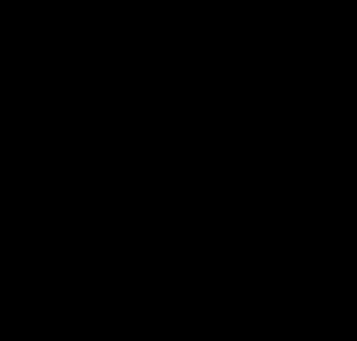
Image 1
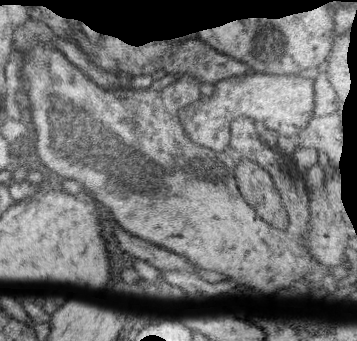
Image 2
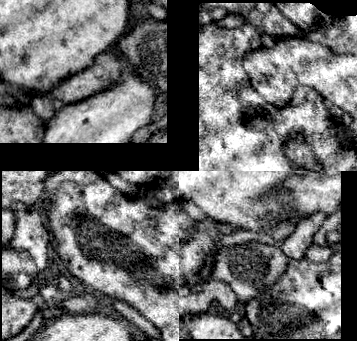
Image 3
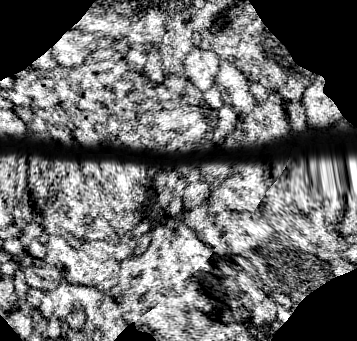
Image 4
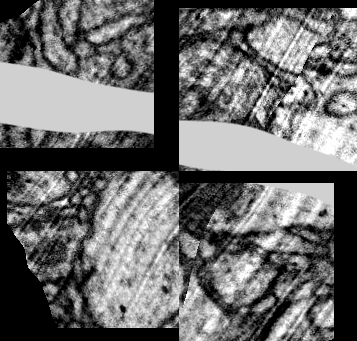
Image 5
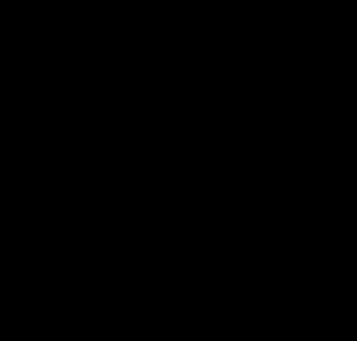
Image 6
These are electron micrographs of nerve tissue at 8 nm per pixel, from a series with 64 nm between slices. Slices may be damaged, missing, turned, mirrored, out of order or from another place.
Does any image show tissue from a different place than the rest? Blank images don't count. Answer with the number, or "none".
4

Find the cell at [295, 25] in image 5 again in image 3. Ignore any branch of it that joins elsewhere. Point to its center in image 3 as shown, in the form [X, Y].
[346, 80]

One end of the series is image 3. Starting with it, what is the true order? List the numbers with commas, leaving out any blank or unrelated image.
3, 2, 5

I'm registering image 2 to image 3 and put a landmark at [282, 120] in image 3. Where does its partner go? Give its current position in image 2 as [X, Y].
[228, 161]

